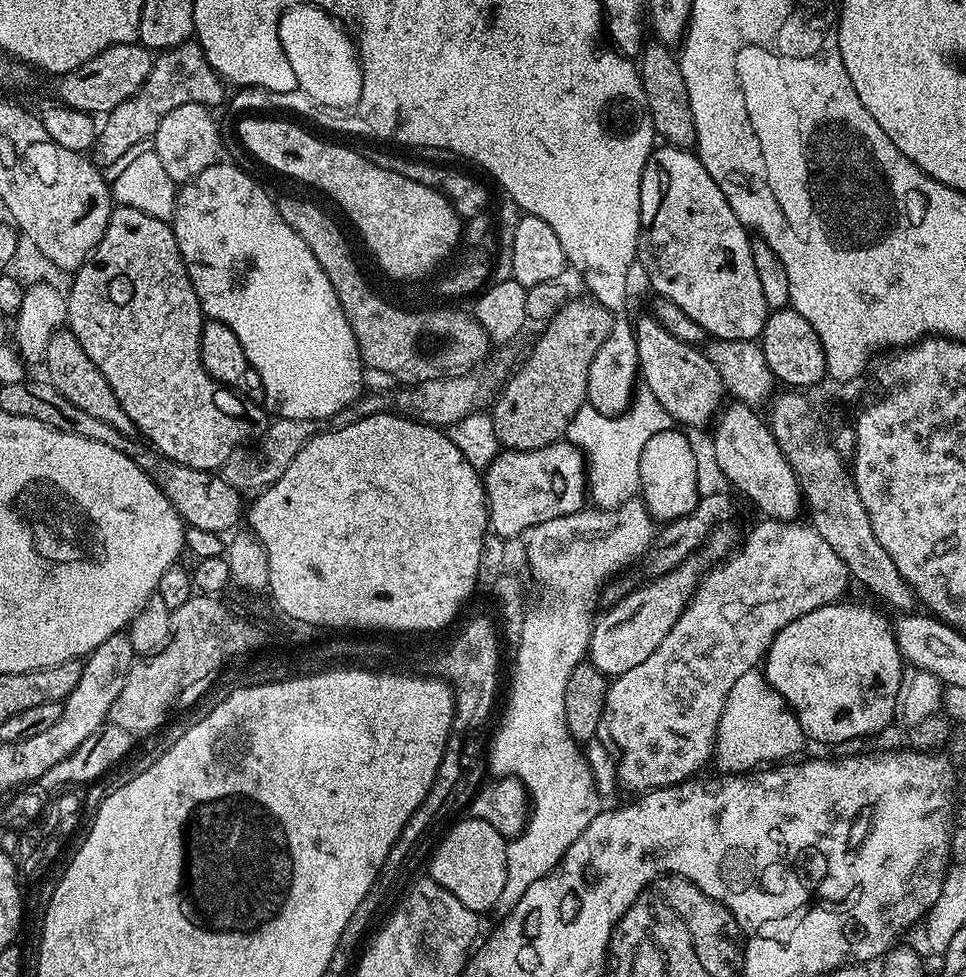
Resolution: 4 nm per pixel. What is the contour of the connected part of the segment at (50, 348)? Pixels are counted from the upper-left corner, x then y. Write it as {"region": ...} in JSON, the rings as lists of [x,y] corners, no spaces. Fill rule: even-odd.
{"region":[[[71,330],[56,331],[50,342],[46,342],[42,364],[43,367],[48,367],[48,383],[54,386],[54,390],[58,390],[58,394],[62,394],[62,398],[74,402],[74,406],[81,408],[85,414],[106,422],[106,426],[114,426],[114,430],[125,434],[133,431],[126,410],[122,410],[122,402],[118,402],[118,398],[114,398],[114,390],[110,390],[110,382],[106,382],[106,378],[102,378],[102,370],[98,370],[98,366],[90,362],[86,350],[82,350],[82,342],[74,338]]]}

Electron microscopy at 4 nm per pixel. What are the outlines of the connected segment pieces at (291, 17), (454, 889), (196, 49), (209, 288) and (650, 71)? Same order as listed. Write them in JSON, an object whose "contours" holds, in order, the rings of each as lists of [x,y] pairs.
{"contours":[[[[300,2],[293,4],[279,18],[278,38],[282,45],[283,54],[290,61],[290,68],[300,76],[302,84],[320,100],[328,104],[336,104],[347,110],[355,109],[359,103],[362,92],[362,76],[357,47],[347,32],[335,17],[329,15],[311,2]]],[[[465,818],[460,820],[440,840],[432,861],[428,864],[427,875],[438,886],[450,890],[462,906],[470,911],[483,914],[495,909],[502,886],[506,886],[506,837],[490,826],[488,822]]],[[[185,42],[177,48],[164,49],[153,59],[152,69],[144,85],[103,117],[94,145],[95,159],[114,163],[113,165],[123,161],[129,153],[143,145],[140,144],[143,140],[151,141],[155,137],[162,118],[166,118],[170,110],[178,110],[178,106],[183,104],[223,105],[226,100],[224,88],[226,89],[225,81],[210,66],[199,44]]],[[[214,163],[206,170],[202,170],[202,174],[179,185],[176,193],[176,209],[170,221],[172,233],[178,242],[178,250],[182,254],[184,265],[188,271],[188,277],[198,294],[200,309],[208,320],[225,323],[234,332],[234,338],[238,338],[238,341],[241,342],[242,350],[245,351],[248,359],[249,369],[254,376],[256,372],[261,386],[264,387],[262,404],[269,413],[276,412],[272,414],[279,418],[323,422],[323,420],[330,419],[331,416],[338,415],[343,408],[351,409],[362,395],[366,365],[360,359],[354,330],[350,330],[350,322],[346,322],[346,314],[338,302],[338,294],[334,294],[334,286],[330,286],[330,278],[326,278],[322,266],[318,266],[318,258],[314,258],[314,254],[310,254],[310,246],[306,246],[306,242],[302,242],[302,238],[298,238],[298,234],[294,234],[294,230],[290,230],[290,226],[286,226],[277,201],[268,197],[267,190],[250,173],[243,172],[236,164],[224,163]]],[[[649,39],[638,57],[638,67],[657,137],[665,145],[691,149],[696,142],[694,114],[690,110],[690,94],[686,94],[686,78],[682,78],[677,53],[662,41]]]]}

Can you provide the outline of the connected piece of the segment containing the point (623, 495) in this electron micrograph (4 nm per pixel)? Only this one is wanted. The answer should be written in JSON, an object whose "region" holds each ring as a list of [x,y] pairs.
{"region":[[[647,390],[637,391],[632,403],[620,416],[607,416],[589,406],[580,408],[578,414],[574,414],[566,439],[569,444],[576,445],[584,454],[590,500],[595,507],[616,508],[633,499],[640,492],[639,463],[642,459],[643,447],[652,435],[671,429],[673,424],[672,416],[662,406],[662,402],[658,402],[658,398],[654,398],[654,394]]]}

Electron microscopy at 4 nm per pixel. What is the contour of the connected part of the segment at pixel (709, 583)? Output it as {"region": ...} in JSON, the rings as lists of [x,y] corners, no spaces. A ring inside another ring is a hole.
{"region":[[[767,518],[761,521],[723,563],[701,579],[692,601],[684,607],[670,634],[662,638],[658,650],[646,662],[638,662],[634,670],[626,670],[626,674],[609,683],[604,707],[606,732],[608,728],[620,751],[616,776],[632,794],[680,784],[693,779],[699,768],[710,764],[716,750],[719,720],[734,682],[763,661],[776,635],[790,622],[810,614],[810,610],[845,599],[844,591],[850,585],[846,562],[834,554],[826,538],[811,523]]]}

